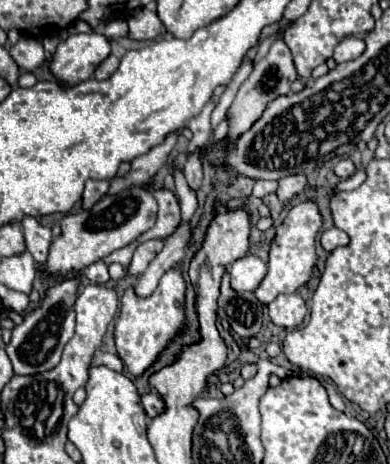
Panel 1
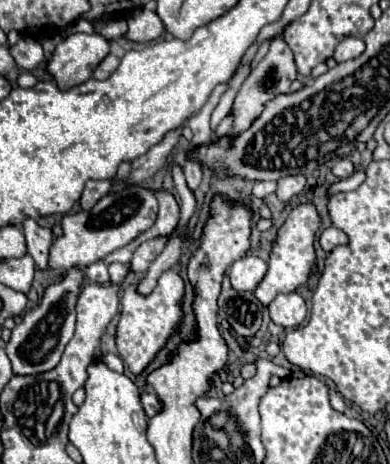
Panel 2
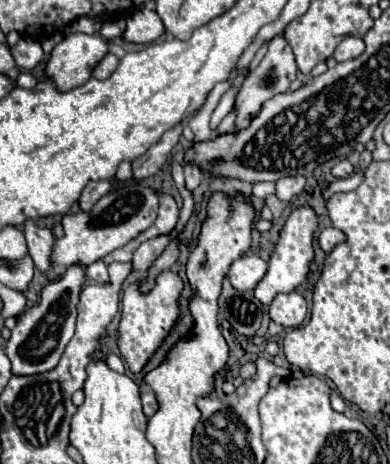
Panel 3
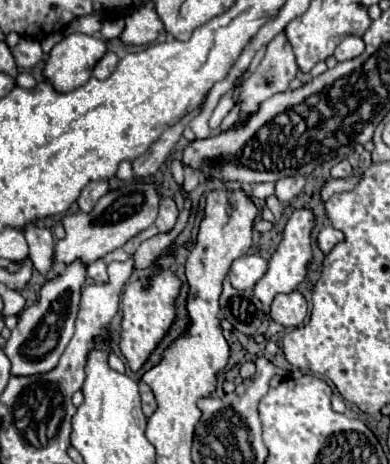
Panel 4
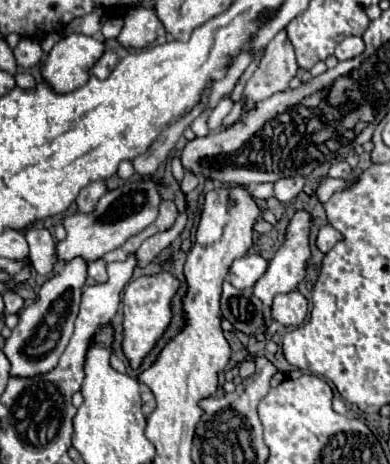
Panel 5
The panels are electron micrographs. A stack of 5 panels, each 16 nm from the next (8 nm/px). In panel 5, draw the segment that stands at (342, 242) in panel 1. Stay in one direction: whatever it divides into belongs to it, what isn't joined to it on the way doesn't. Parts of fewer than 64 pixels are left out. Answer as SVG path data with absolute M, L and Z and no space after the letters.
M324 226L324 228L320 228L320 234L318 234L318 238L316 238L316 244L318 244L318 248L326 254L336 242L340 242L342 240L342 234L338 232L338 230L334 230L332 226Z

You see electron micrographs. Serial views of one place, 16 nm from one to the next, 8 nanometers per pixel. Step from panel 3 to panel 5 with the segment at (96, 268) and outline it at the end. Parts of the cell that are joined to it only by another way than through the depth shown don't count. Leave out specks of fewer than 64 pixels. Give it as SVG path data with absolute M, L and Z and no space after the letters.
M96 260L96 262L88 264L88 276L90 276L94 282L106 282L106 280L108 280L108 274L106 274L106 264L104 264L104 260Z

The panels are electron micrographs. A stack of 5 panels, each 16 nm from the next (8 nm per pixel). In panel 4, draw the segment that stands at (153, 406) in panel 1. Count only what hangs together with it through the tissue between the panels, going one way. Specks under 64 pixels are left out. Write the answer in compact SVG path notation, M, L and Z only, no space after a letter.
M142 382L140 384L140 394L142 394L142 410L146 416L152 416L152 412L156 410L156 398L152 394L152 390Z

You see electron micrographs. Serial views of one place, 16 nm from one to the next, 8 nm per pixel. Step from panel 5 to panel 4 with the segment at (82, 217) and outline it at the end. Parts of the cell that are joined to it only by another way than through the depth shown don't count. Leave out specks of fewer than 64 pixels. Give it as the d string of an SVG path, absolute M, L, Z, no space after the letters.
M124 182L120 188L110 190L106 196L98 200L92 214L78 212L78 214L66 214L62 220L62 226L66 230L66 236L62 240L56 240L54 246L54 264L72 264L74 260L80 260L82 264L92 264L94 260L106 256L108 252L124 246L130 238L146 230L154 224L158 216L158 192L154 186L144 182Z

